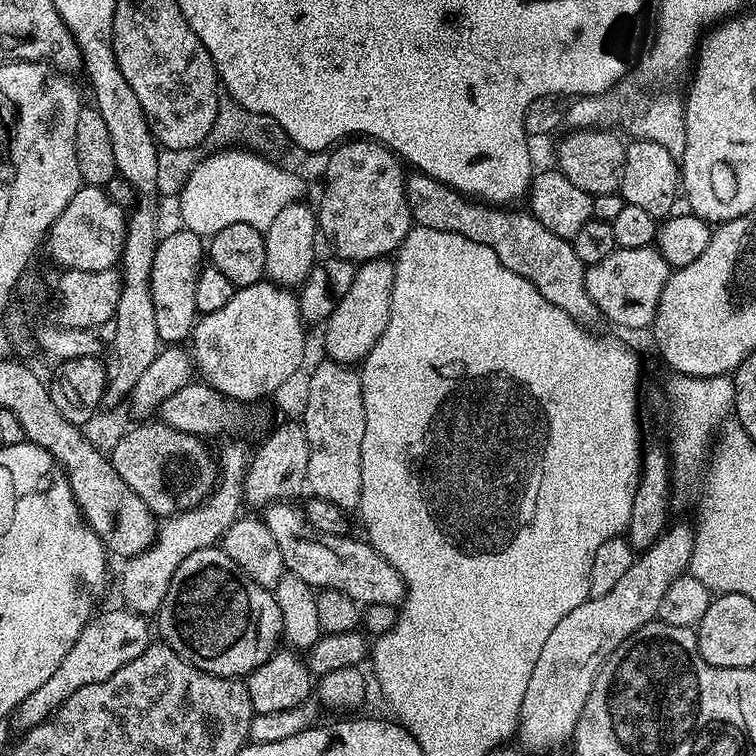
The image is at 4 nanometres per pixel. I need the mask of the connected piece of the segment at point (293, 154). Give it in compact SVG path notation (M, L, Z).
M224 94L220 96L220 105L214 118L214 126L210 130L206 141L207 147L212 150L223 150L229 146L239 146L247 151L256 152L259 156L265 156L270 162L282 166L290 174L300 176L305 182L319 181L324 175L324 168L328 165L329 153L311 152L302 150L278 122L274 122L272 116L258 114L254 110L246 110L233 96Z

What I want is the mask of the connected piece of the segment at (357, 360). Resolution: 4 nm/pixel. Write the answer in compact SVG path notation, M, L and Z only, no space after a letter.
M391 259L367 260L357 267L354 282L346 290L346 298L336 304L330 318L323 325L324 348L327 359L337 360L340 364L359 365L370 354L374 342L382 338L386 322L390 322L390 302L394 290L395 263Z

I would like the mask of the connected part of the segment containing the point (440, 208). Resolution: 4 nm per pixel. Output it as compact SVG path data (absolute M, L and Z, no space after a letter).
M413 171L404 181L404 189L408 195L412 219L419 227L462 234L462 238L490 246L490 250L498 254L506 270L514 270L514 274L530 281L538 294L546 298L546 302L554 302L558 310L566 310L566 314L570 314L574 322L585 326L601 323L598 306L594 306L590 290L586 290L586 266L580 261L578 254L574 254L571 240L564 240L554 234L554 230L546 230L542 222L532 217L531 211L512 212L516 210L473 202L463 192L455 192L453 188L430 178L425 172Z

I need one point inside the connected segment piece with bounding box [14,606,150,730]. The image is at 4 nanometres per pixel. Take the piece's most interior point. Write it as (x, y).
(110, 639)

